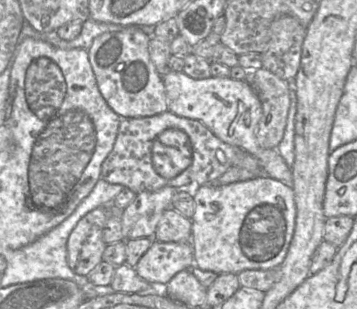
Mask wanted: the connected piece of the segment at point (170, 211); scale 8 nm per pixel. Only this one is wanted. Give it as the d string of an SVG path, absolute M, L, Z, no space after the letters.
M172 207L167 208L157 225L153 240L157 242L190 242L191 219L183 216Z

